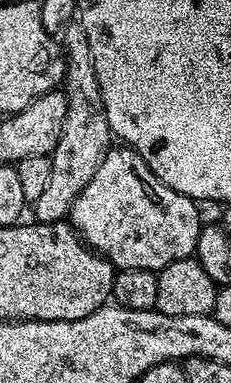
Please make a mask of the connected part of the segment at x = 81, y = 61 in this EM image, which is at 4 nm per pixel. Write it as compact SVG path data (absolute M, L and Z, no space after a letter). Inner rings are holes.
M83 38L83 48L73 48L71 42L63 42L65 53L65 79L63 91L67 98L67 118L63 122L63 134L49 156L51 179L39 198L32 201L31 212L43 224L65 220L73 211L75 198L95 178L95 170L103 162L111 147L111 133L107 122L107 110L103 106L103 94L99 90L99 78L95 74L95 62L91 58L89 39ZM110 140L110 141L109 141Z

